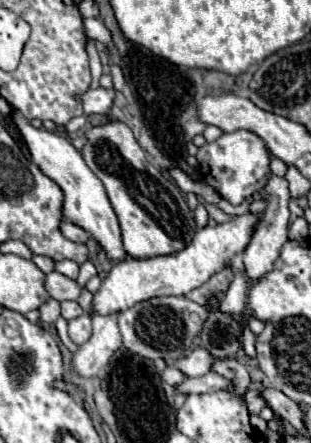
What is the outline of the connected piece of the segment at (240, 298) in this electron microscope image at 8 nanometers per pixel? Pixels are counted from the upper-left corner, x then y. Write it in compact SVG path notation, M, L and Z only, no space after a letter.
M233 258L231 268L233 268L233 276L235 278L233 278L233 282L231 282L225 298L221 300L219 308L223 312L241 316L241 314L247 314L247 310L245 310L245 302L247 302L247 278L245 278L243 260L241 258Z

